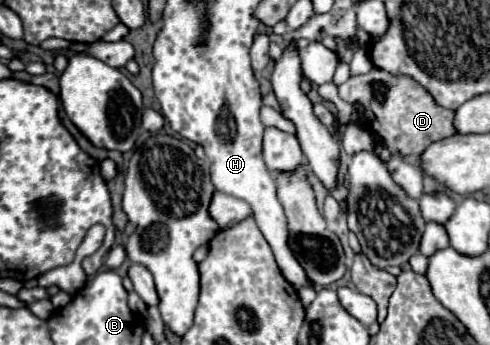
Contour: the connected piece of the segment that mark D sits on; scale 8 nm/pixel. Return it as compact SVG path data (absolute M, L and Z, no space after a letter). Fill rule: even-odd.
M371 68L367 74L351 76L345 84L341 84L339 96L349 104L361 102L365 106L363 124L375 134L381 134L381 140L393 154L421 154L425 146L457 132L453 126L455 112L439 106L433 96L411 76L395 76L381 68Z

